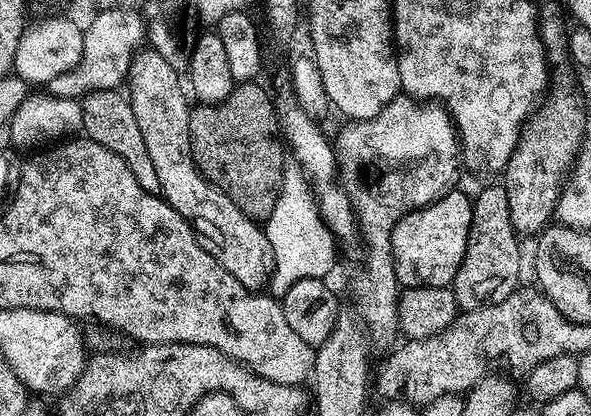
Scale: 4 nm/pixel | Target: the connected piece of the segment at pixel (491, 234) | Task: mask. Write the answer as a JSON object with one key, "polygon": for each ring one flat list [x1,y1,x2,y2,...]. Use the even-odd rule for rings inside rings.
{"polygon":[[495,182,474,193,471,206,469,242,461,266,455,275,453,291,460,309,481,308,492,298,508,296,516,291,519,280,519,240,511,215,509,198,502,183]]}

